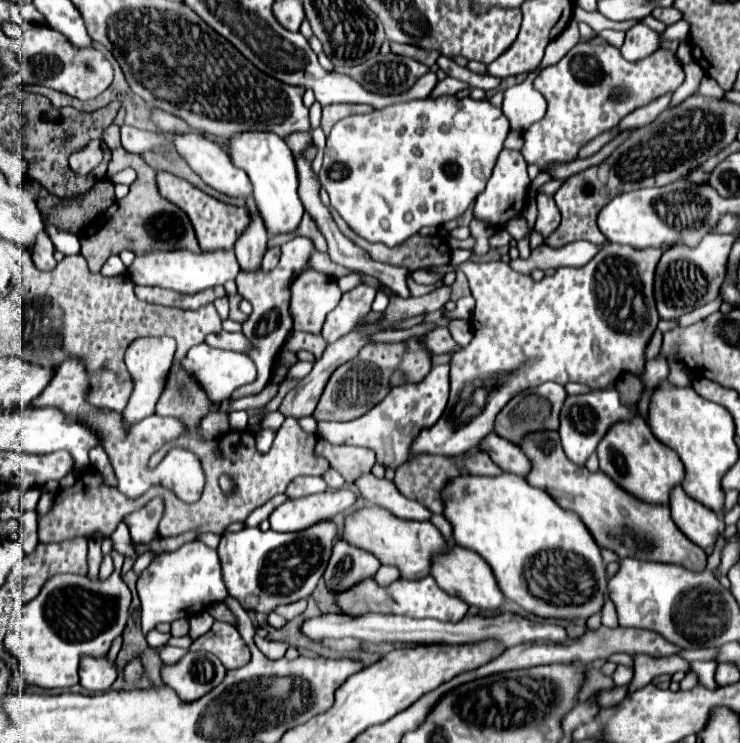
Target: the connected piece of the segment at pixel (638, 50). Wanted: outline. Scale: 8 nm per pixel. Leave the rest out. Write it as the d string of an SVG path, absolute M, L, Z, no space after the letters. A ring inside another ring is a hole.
M636 23L626 31L626 41L620 47L624 59L628 61L638 61L654 53L656 49L658 49L658 33L642 23Z

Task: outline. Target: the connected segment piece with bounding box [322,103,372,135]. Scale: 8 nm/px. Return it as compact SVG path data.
M344 103L328 105L322 109L322 129L328 135L336 121L340 121L348 115L354 115L354 113L370 113L370 111L372 111L370 105L344 105Z

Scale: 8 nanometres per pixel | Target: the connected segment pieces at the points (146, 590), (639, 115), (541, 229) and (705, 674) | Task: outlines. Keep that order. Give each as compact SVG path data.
M202 541L184 543L172 553L160 553L154 561L140 573L138 597L142 603L142 633L146 635L162 621L176 621L180 617L192 617L202 613L212 603L224 601L230 593L222 579L220 557L216 549L210 549Z
M666 93L666 95L650 101L648 105L638 107L638 109L632 111L628 117L624 117L624 121L620 123L620 129L624 131L624 129L634 129L634 127L652 123L652 121L670 105L670 97L672 97L672 93Z
M538 193L538 219L534 223L534 231L538 231L544 239L560 225L560 211L552 197Z
M692 661L690 671L698 675L698 683L706 689L718 689L718 683L714 681L716 673L716 661Z

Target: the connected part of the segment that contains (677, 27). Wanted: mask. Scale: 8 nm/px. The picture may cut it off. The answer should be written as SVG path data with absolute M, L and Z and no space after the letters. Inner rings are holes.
M678 21L674 25L670 25L666 31L664 31L664 39L678 39L678 41L684 41L686 35L690 31L690 23L688 21Z

